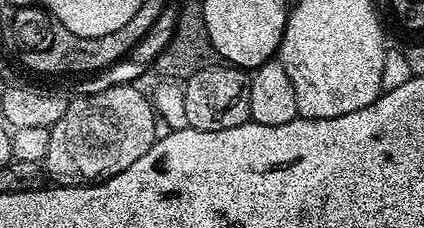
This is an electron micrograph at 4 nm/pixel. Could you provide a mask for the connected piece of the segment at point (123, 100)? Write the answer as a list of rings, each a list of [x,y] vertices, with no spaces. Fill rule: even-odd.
[[[108,84],[108,89],[87,93],[84,97],[68,100],[65,115],[51,126],[49,151],[42,161],[46,176],[56,186],[89,185],[107,181],[113,175],[125,171],[125,167],[137,163],[145,151],[155,144],[157,114],[152,98],[142,93],[138,84]]]

